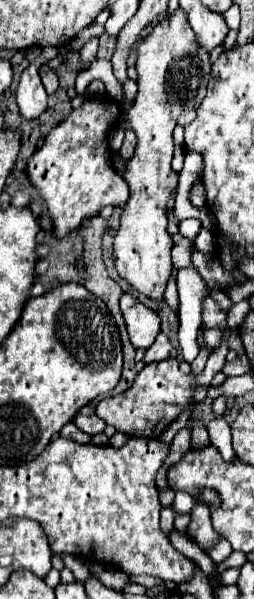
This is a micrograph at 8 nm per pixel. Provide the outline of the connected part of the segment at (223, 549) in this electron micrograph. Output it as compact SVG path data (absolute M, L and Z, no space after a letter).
M222 539L222 541L220 541L216 547L208 549L206 553L210 555L210 559L212 559L214 563L222 563L224 559L228 559L228 557L230 557L230 553L232 553L232 547L230 547L230 543L226 543L226 541Z

